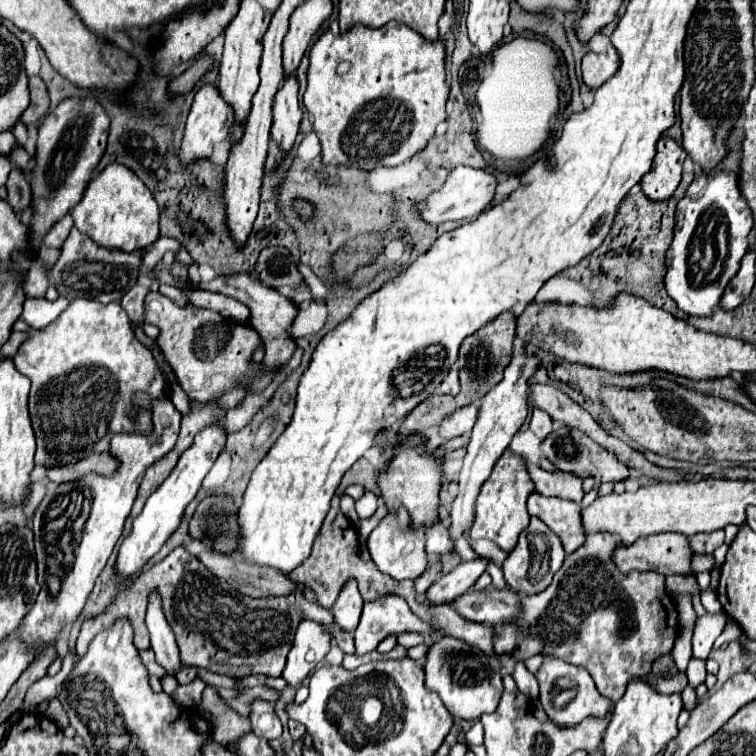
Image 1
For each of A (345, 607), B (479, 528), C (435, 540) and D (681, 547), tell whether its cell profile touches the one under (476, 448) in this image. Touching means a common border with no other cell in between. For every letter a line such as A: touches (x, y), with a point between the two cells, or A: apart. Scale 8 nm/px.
A: apart
B: touches (485, 481)
C: touches (449, 532)
D: apart

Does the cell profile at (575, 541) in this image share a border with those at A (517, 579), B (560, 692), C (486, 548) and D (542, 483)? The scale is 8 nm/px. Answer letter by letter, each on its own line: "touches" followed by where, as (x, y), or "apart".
A: touches (551, 531)
B: apart
C: apart
D: touches (557, 497)

